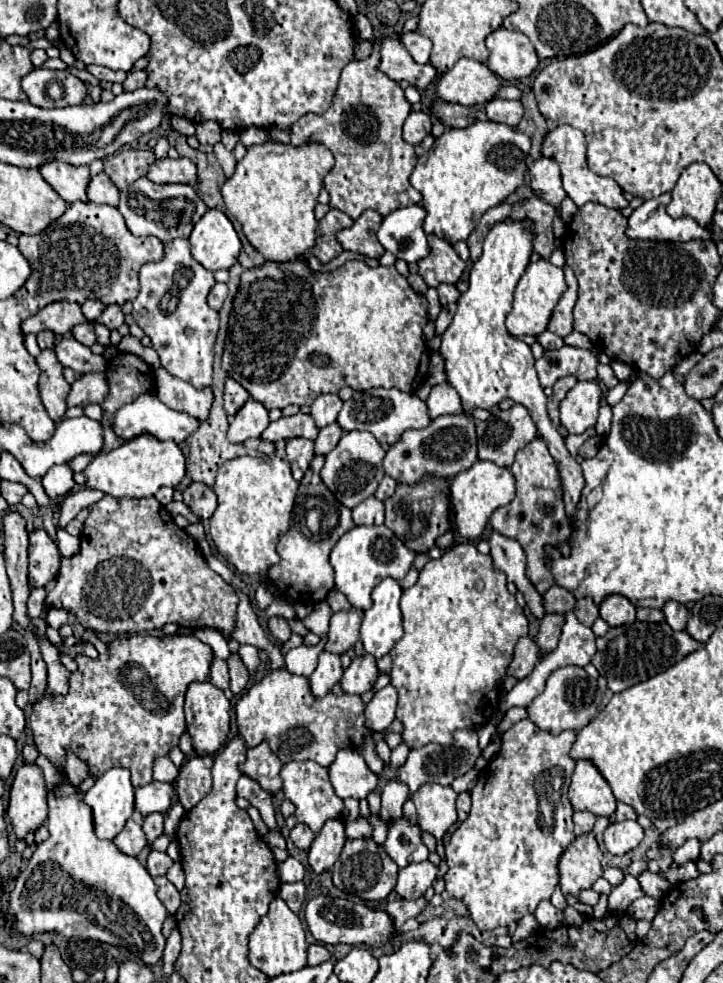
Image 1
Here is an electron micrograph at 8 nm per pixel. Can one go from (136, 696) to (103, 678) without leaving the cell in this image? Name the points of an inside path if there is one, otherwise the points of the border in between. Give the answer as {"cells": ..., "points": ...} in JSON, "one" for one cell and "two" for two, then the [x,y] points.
{"cells":"one","points":[[123,679]]}

